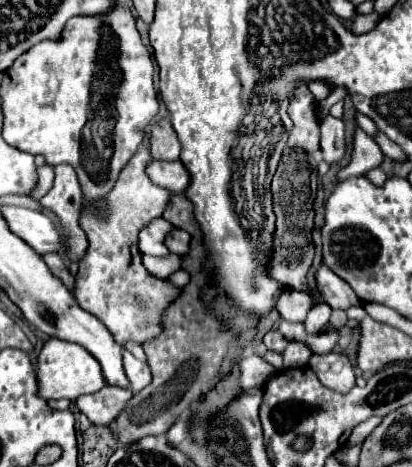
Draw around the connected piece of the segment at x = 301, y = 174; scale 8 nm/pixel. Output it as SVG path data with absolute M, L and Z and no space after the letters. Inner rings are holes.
M285 151L277 173L273 177L271 185L273 193L273 213L277 217L275 221L275 233L273 233L273 247L271 247L271 261L269 261L269 277L283 285L283 289L303 291L313 295L317 301L317 293L313 293L307 287L307 275L313 265L315 257L315 245L311 243L311 231L313 231L313 201L317 193L317 161L313 155L305 151Z

